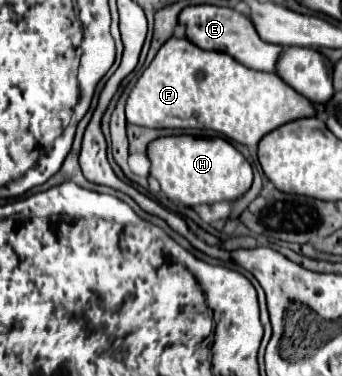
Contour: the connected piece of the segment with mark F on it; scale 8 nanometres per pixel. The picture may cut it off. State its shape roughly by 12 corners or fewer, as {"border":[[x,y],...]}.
{"border":[[166,40],[126,100],[144,128],[246,146],[310,100],[276,74]]}

